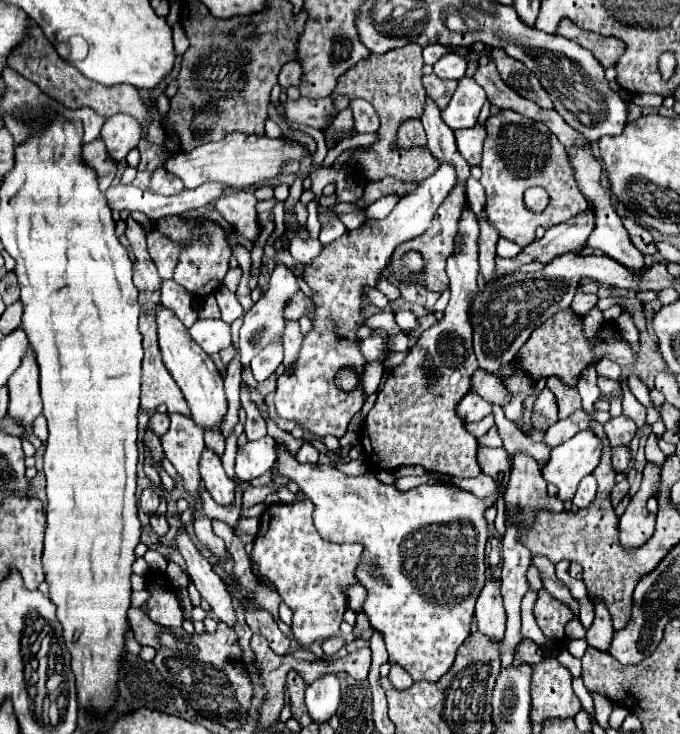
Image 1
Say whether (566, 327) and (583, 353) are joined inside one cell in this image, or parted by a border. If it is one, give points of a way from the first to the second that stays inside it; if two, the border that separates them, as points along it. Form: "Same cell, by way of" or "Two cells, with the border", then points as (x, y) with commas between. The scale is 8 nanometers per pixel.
Same cell, by way of (573, 331), (581, 340)

